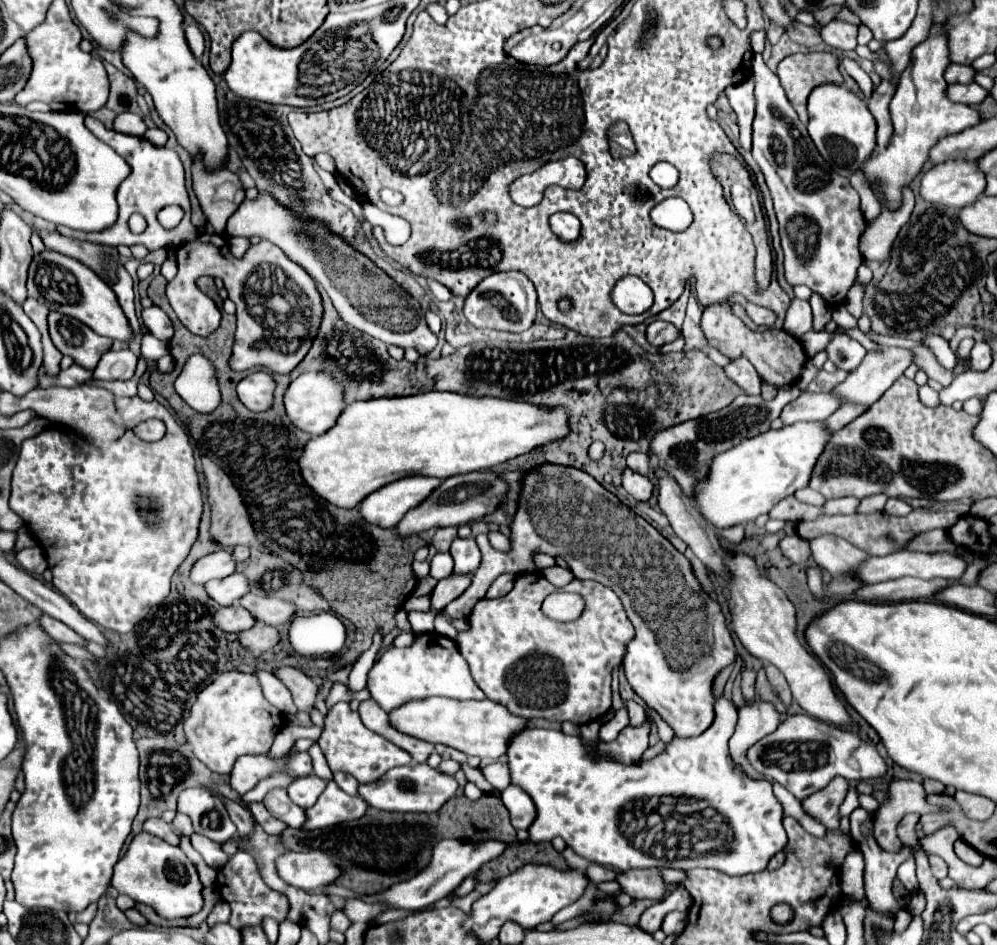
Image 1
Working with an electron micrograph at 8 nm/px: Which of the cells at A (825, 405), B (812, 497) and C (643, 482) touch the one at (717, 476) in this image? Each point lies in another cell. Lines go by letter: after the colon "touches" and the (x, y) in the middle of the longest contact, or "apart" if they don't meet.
A: touches (803, 421)
B: touches (799, 490)
C: apart

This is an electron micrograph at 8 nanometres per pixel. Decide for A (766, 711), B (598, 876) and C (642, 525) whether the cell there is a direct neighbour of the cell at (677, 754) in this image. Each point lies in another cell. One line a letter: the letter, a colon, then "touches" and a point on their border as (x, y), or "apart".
A: touches (731, 754)
B: touches (607, 866)
C: touches (705, 729)

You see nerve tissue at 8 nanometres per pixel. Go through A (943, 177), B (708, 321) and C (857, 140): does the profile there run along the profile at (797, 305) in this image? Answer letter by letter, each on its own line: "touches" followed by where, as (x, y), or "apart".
A: apart
B: touches (790, 333)
C: apart

